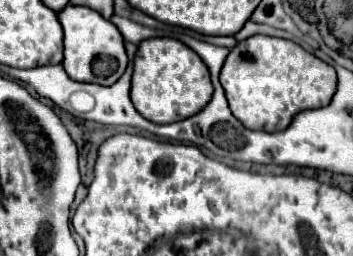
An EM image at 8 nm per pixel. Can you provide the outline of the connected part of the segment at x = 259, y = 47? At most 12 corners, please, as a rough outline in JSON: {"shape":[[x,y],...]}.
{"shape":[[256,34],[220,70],[232,114],[278,132],[336,92],[330,64]]}

